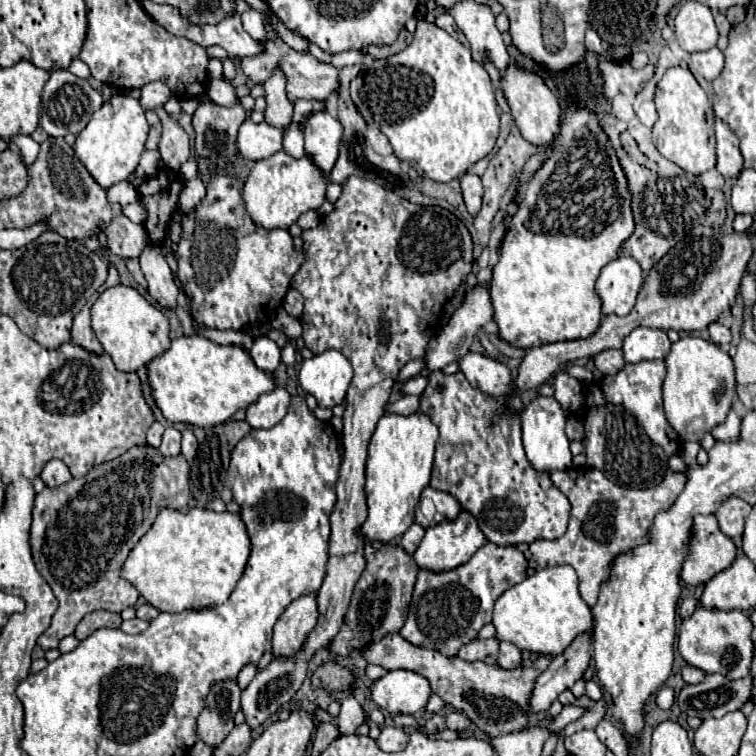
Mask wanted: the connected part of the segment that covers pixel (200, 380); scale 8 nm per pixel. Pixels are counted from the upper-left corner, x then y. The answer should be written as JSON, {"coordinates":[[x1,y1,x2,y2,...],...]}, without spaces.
{"coordinates":[[201,334,181,336,171,340,169,350,157,356,155,360,151,360,147,368,149,368,149,386,163,416,169,422,183,422,203,428,211,428,227,422,237,410,247,410,247,406,255,404,259,396,271,392,277,386,273,372,263,372,261,368,257,368,257,364,249,356,249,350,241,346,219,346,217,342]]}

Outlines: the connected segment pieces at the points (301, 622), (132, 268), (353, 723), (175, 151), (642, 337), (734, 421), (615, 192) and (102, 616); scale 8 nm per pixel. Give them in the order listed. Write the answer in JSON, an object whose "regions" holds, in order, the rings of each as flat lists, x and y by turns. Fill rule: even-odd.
{"regions":[[[311,592,307,596,299,596,299,600,293,600,275,624,273,654,291,656,299,650,303,638,315,628,317,614,317,594]],[[127,258,125,260,125,264,127,264,127,270,133,274,133,278,135,278,135,282,137,284,141,284,143,288,145,288,145,278,143,278,143,272,141,272,141,268,139,268,139,260,137,258]],[[351,694,341,700,341,712,339,712,337,720,339,720,339,732,343,736,353,734,365,722,363,708,359,706,359,702]],[[163,106,155,108,155,112,163,122,163,136,159,142,159,152,161,152,163,164,167,164,167,168,179,170,179,166,185,164,191,156,189,154,189,136,183,130,183,126,163,110]],[[635,328,623,340,623,358,629,364,637,364,643,360,665,360,671,348,671,340,665,330,657,328]],[[731,410,727,415,727,420,719,426,715,426,711,430,711,434,715,436,715,440,737,440,739,436,739,424,741,424,741,418]],[[563,100,561,108,561,128,553,140,553,154,527,182,525,198,507,226,499,250,499,262,493,268,491,278,491,302,499,336,517,348,533,348,559,340,593,336,601,324,603,304,599,296,595,296,595,280,599,278,603,266,619,258,623,244,635,230,627,176,609,136,599,124,597,114,571,104,571,100],[587,166,593,168,591,178,587,178]],[[95,610,81,620,81,624,75,630,75,636,79,640,85,640,95,630,99,630,99,628,119,628,121,622,123,622,121,614,115,614,115,612,109,612,109,610]]]}

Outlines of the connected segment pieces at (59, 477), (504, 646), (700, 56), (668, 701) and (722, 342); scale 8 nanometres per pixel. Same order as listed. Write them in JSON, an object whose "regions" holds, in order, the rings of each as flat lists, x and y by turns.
{"regions":[[[49,460,41,470,41,480,47,486,61,486,69,482,73,476,69,474,69,468,61,460]],[[503,640,501,642,501,650,499,650,497,664,499,664,499,668,505,668,505,670,519,668,521,666,521,650,515,644]],[[711,48,711,50,705,50,705,52,695,52,695,54,691,54,691,66,705,80,711,82,723,70,723,52,719,48]],[[663,686,661,690,657,690,657,706,661,710,669,710,673,706,673,700,675,700,675,690,673,688]],[[709,324,709,340,713,342,713,344,717,344,719,348,727,348,729,346,729,342,731,342,731,332,729,332,729,328,725,328,725,326,719,326,719,324]]]}

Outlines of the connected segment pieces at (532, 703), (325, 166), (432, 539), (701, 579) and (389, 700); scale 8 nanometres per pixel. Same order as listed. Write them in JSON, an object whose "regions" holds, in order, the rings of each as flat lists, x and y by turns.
{"regions":[[[583,634,575,638,575,642,559,656,555,656,545,672,535,682,535,688,529,696,529,710,527,714,547,712,549,706,557,700,557,696,571,688,585,672,591,660,591,636]],[[329,112,313,114,305,124,305,154,329,176,343,136,343,126]],[[461,510,455,520,445,520,445,522,439,522,439,524,427,528,425,538,421,540,421,544,415,550,413,558,415,558,417,566,419,568,425,568,425,570,433,570,433,572,451,570,451,568,457,568,457,566,469,562,469,558,485,542,487,542,487,538,483,536,483,532,481,532,475,516,471,516,471,512,467,512,467,510]],[[713,514,695,516,691,550,681,570,685,584,705,584,715,574,727,570,735,560,735,544,727,538]],[[391,670,375,680,369,698,389,714,415,714,427,706,429,682,409,670]]]}

